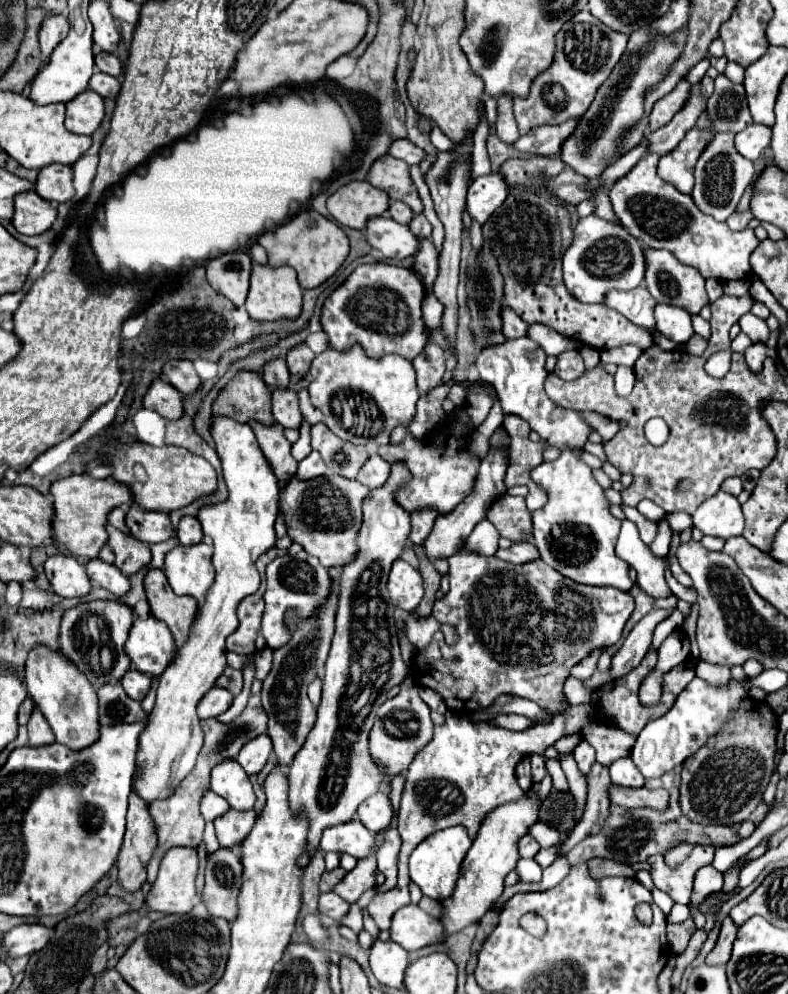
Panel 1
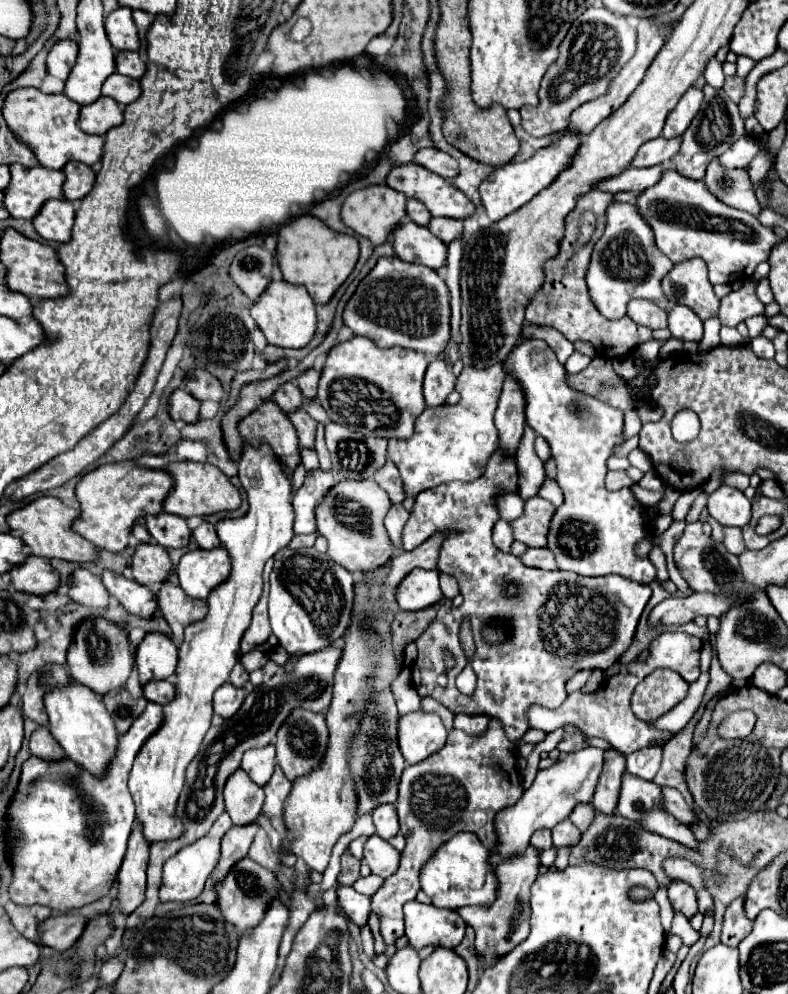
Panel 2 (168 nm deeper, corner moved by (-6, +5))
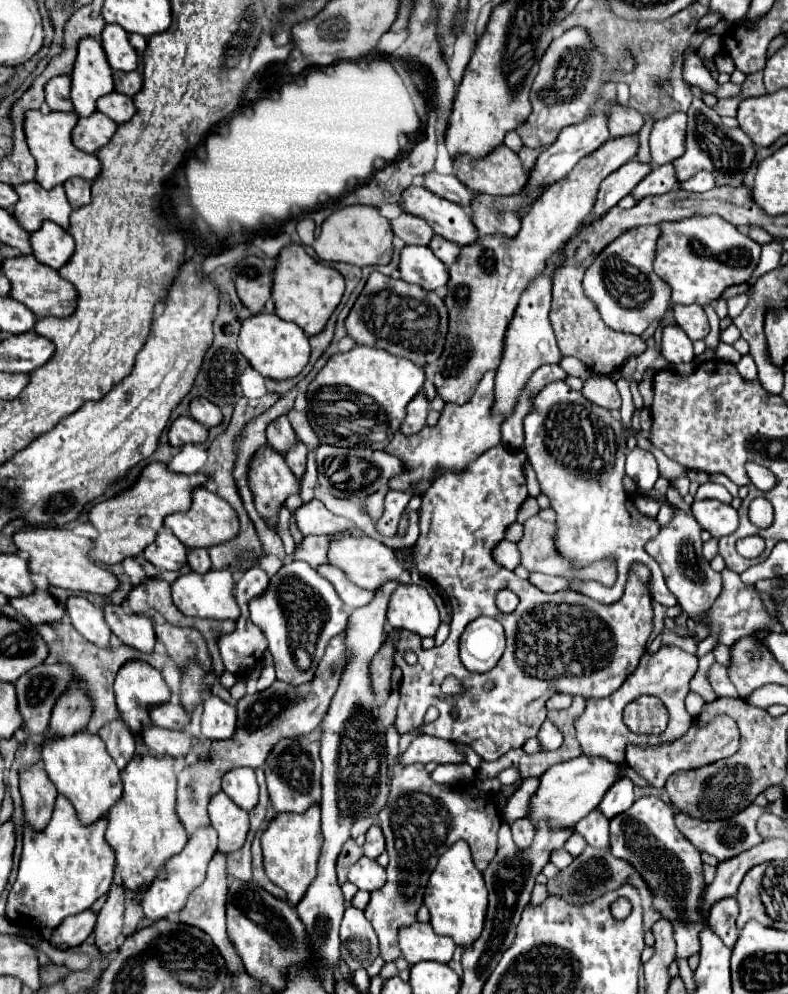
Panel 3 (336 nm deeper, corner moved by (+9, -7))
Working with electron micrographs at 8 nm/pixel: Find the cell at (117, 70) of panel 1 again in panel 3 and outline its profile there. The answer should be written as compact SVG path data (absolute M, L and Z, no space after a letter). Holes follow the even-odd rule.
M115 72L113 74L113 82L115 82L115 92L133 96L141 90L141 76L137 72Z

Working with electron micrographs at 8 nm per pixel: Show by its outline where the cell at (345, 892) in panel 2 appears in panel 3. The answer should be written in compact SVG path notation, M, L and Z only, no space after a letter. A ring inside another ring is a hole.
M347 906L341 922L341 958L355 972L371 966L379 956L377 936L361 910Z

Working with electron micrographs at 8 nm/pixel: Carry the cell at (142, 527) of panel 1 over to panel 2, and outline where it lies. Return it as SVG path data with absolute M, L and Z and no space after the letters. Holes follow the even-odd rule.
M162 512L160 516L146 516L146 528L156 544L164 548L184 548L192 538L186 520L168 512Z

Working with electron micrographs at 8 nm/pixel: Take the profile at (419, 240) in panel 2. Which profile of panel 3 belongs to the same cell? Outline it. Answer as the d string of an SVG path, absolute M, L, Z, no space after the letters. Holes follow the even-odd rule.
M403 246L399 272L405 282L419 284L425 290L445 286L449 280L447 266L431 252L429 246Z

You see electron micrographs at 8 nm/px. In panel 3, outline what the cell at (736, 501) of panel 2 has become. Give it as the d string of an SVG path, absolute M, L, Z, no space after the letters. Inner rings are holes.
M699 500L693 502L693 516L701 524L703 530L711 532L713 538L729 536L739 526L737 510L719 500Z

